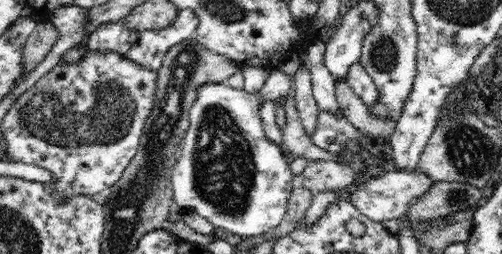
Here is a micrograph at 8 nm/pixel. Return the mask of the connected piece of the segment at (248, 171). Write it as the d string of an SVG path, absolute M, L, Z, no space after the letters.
M272 68L270 74L265 81L265 84L255 93L250 93L243 89L236 89L229 85L227 82L211 82L203 84L202 88L199 88L197 100L195 100L193 108L190 109L190 127L187 130L186 136L182 143L182 154L176 160L175 170L172 174L172 198L175 205L181 208L182 211L195 212L199 216L206 218L208 222L217 228L223 228L227 232L233 232L233 234L239 234L241 237L249 236L261 236L261 234L268 236L268 232L277 228L283 220L284 214L287 212L288 196L293 191L293 174L289 169L290 163L287 162L287 158L282 153L282 148L275 143L271 143L271 140L267 139L265 130L262 126L262 120L260 117L260 109L265 103L265 100L276 100L279 97L285 98L289 92L291 92L291 86L295 85L293 78L283 73L279 68Z

